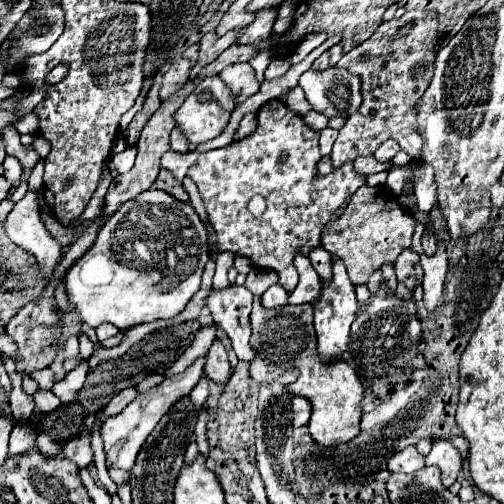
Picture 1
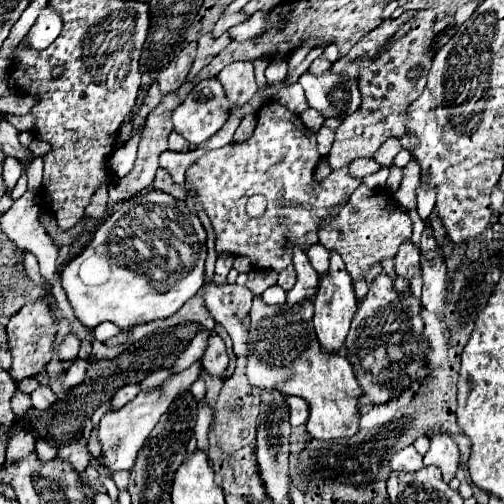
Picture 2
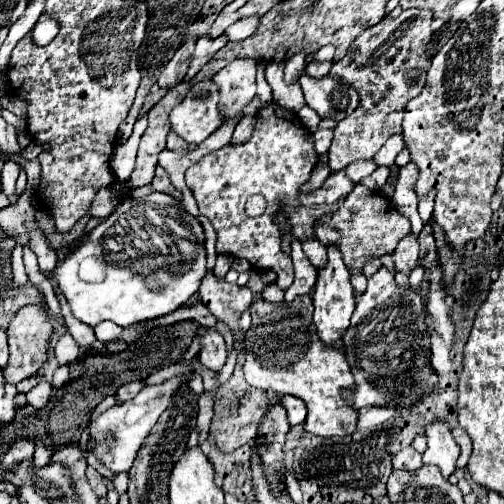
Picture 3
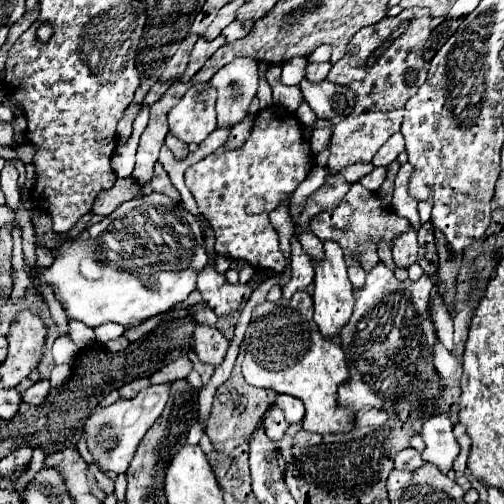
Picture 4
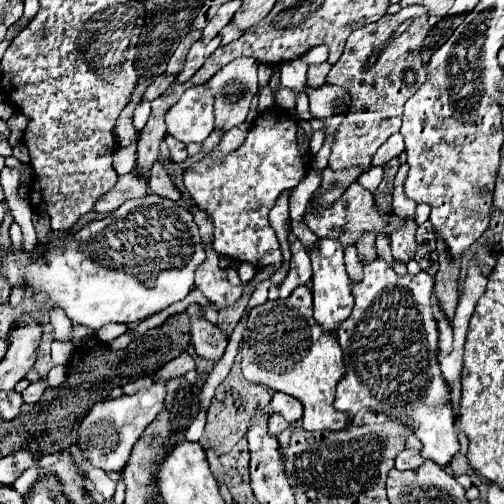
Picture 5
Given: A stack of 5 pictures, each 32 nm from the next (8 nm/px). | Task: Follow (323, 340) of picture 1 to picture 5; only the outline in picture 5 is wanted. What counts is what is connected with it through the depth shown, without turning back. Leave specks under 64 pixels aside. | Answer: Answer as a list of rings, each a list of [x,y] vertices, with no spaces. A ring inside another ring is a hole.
[[[320,238],[310,254],[310,262],[312,262],[312,294],[314,294],[314,318],[322,324],[324,330],[334,332],[336,326],[346,320],[352,312],[352,304],[354,298],[350,294],[350,278],[346,274],[344,268],[344,252],[342,252],[342,244],[340,240],[332,240],[332,238]]]

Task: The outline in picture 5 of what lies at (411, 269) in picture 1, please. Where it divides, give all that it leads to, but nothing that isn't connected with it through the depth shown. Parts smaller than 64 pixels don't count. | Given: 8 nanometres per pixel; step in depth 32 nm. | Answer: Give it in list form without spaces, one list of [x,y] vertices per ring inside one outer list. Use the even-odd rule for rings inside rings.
[[[402,218],[402,220],[404,220],[402,226],[390,234],[390,246],[394,258],[408,262],[410,258],[414,258],[416,252],[416,238],[414,238],[416,222],[412,218]]]

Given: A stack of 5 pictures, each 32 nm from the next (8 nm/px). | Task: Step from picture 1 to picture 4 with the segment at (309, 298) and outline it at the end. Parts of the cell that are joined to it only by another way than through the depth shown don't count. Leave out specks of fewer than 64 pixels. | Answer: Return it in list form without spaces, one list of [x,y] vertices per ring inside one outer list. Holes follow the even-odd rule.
[[[290,238],[292,258],[290,258],[290,282],[282,286],[282,298],[292,298],[296,290],[306,290],[314,280],[314,268],[308,254],[302,250],[298,238]]]

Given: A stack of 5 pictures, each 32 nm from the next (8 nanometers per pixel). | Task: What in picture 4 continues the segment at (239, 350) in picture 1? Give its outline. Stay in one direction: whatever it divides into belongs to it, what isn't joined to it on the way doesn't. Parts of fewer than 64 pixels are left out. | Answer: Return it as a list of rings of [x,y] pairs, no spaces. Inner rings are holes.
[[[216,258],[210,260],[198,272],[196,284],[198,284],[198,290],[202,292],[206,304],[218,316],[236,310],[252,294],[252,288],[250,286],[232,286],[232,284],[228,284],[226,276],[216,270]]]

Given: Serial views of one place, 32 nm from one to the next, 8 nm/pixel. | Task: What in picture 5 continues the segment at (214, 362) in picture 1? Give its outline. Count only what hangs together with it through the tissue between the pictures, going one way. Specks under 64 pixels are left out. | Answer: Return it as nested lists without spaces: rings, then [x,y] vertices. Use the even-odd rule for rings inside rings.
[[[190,304],[186,312],[190,316],[190,336],[192,336],[192,346],[194,346],[196,354],[202,358],[208,358],[212,362],[218,362],[228,344],[222,336],[222,330],[216,324],[210,324],[202,316],[200,304]]]

